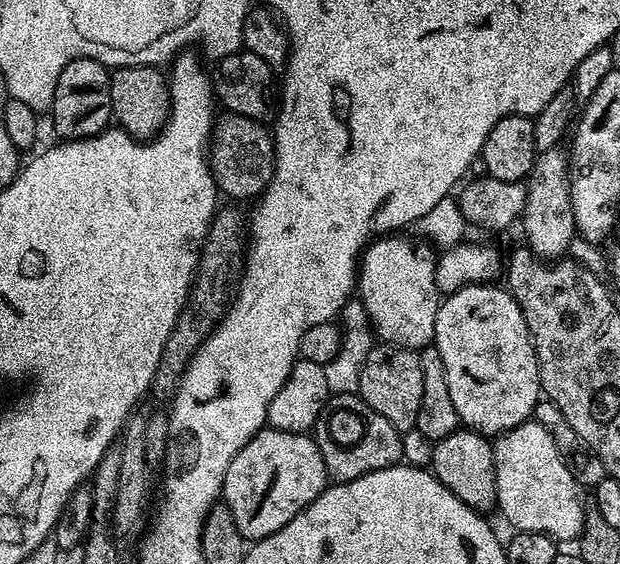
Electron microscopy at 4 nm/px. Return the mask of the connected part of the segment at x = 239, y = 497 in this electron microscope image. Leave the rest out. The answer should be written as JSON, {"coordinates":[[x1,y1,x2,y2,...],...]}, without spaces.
{"coordinates":[[262,428,255,437,231,460,231,468,227,468,225,488,223,491,224,505,231,508,235,516,235,524,243,532,250,543,258,542,260,538,271,536,271,532,279,532,283,524,295,520,299,512,307,508,325,490,330,476,325,470,323,456,319,452,316,441,309,434,292,434,272,428]]}

